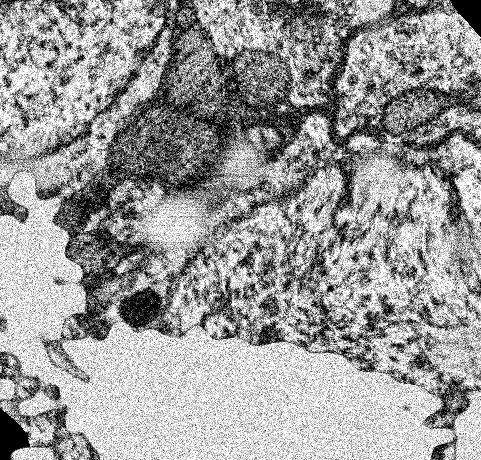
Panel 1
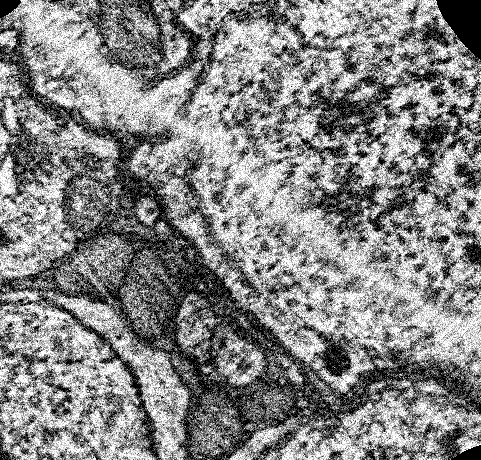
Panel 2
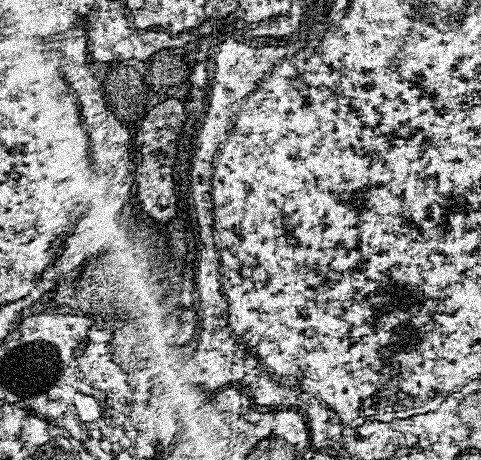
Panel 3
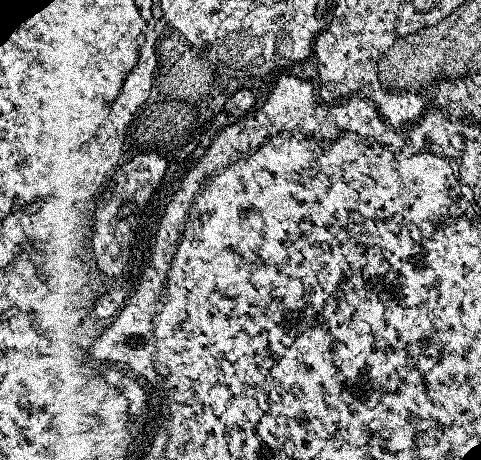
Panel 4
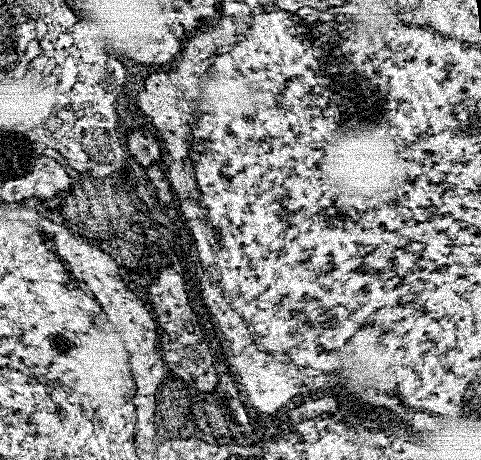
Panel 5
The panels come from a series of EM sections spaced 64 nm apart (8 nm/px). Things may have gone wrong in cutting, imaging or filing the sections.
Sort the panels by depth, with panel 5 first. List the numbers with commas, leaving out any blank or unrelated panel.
5, 3, 4, 2, 1

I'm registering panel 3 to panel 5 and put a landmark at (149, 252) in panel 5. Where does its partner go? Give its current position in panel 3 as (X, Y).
(149, 257)

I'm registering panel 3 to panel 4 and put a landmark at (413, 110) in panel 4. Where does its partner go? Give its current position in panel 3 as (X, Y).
(303, 431)

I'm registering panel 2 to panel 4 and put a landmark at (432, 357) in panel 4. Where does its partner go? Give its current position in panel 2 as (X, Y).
(423, 67)

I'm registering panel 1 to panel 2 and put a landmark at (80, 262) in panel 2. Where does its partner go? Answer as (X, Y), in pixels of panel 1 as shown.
(207, 59)

